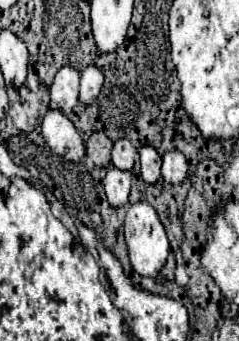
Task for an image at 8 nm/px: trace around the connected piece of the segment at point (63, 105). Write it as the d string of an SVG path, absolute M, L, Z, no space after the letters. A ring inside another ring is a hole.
M64 65L50 87L50 109L58 109L68 115L78 105L78 81L80 71L72 65Z

